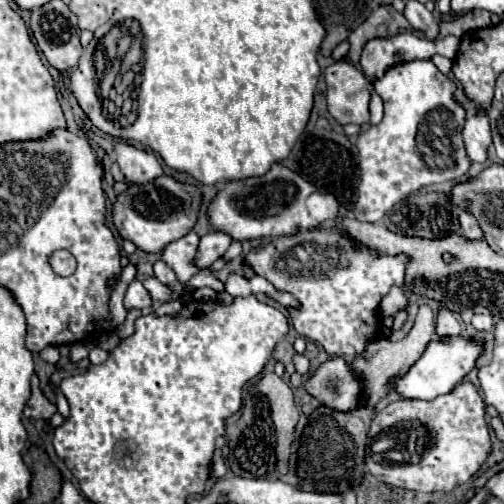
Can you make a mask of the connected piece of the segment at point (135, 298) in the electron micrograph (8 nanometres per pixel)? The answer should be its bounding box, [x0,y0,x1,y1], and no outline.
[125,280,151,310]

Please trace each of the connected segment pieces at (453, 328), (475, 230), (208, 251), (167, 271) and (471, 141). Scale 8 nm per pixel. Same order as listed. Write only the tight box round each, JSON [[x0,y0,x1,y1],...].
[[437,306,461,338],[459,206,483,240],[195,232,231,270],[153,262,177,284],[463,110,491,162]]

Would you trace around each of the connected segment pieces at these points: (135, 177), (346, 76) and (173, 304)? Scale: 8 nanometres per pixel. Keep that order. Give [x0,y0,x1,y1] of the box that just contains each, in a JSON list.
[[115,142,163,184],[325,60,373,124],[155,298,183,316]]

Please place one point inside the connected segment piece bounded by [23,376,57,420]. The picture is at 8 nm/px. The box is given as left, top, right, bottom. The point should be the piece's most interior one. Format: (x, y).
(39, 408)

